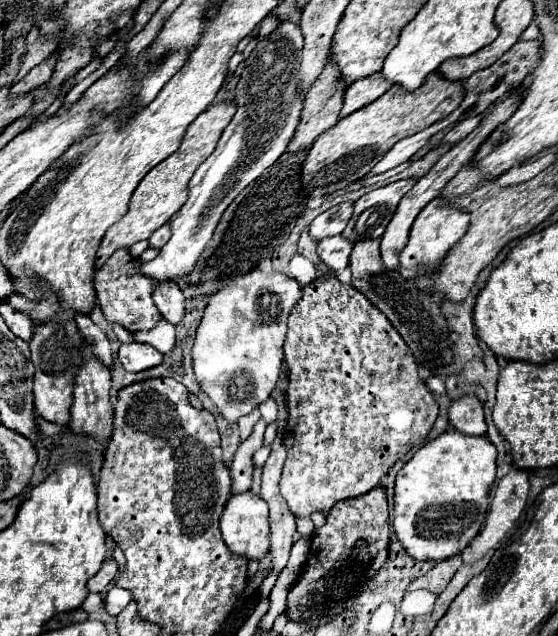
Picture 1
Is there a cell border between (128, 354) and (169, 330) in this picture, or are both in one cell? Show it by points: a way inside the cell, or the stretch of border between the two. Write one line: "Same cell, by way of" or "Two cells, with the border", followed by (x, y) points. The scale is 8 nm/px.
Two cells, with the border (135, 341), (139, 343), (148, 343), (149, 345), (152, 345), (153, 347), (155, 347), (155, 349), (158, 349), (161, 353), (164, 354)

